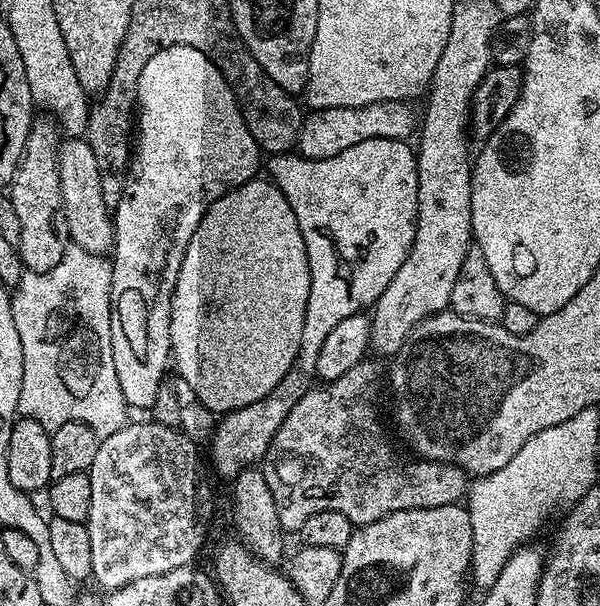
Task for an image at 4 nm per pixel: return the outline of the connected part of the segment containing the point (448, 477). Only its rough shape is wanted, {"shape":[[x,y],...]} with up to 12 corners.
{"shape":[[362,360],[307,388],[260,467],[280,526],[457,504],[461,468],[409,460]]}

